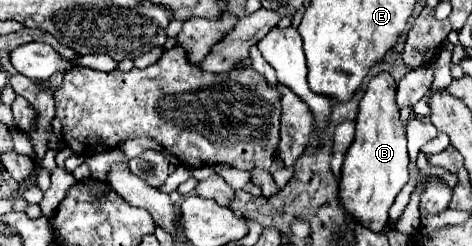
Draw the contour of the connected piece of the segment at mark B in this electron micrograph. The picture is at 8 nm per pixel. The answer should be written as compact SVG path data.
M388 72L370 78L368 88L360 100L356 116L356 136L350 144L340 176L340 204L360 224L382 230L388 222L388 210L396 194L408 182L408 150L406 150L406 124L400 120L396 106L396 82Z

